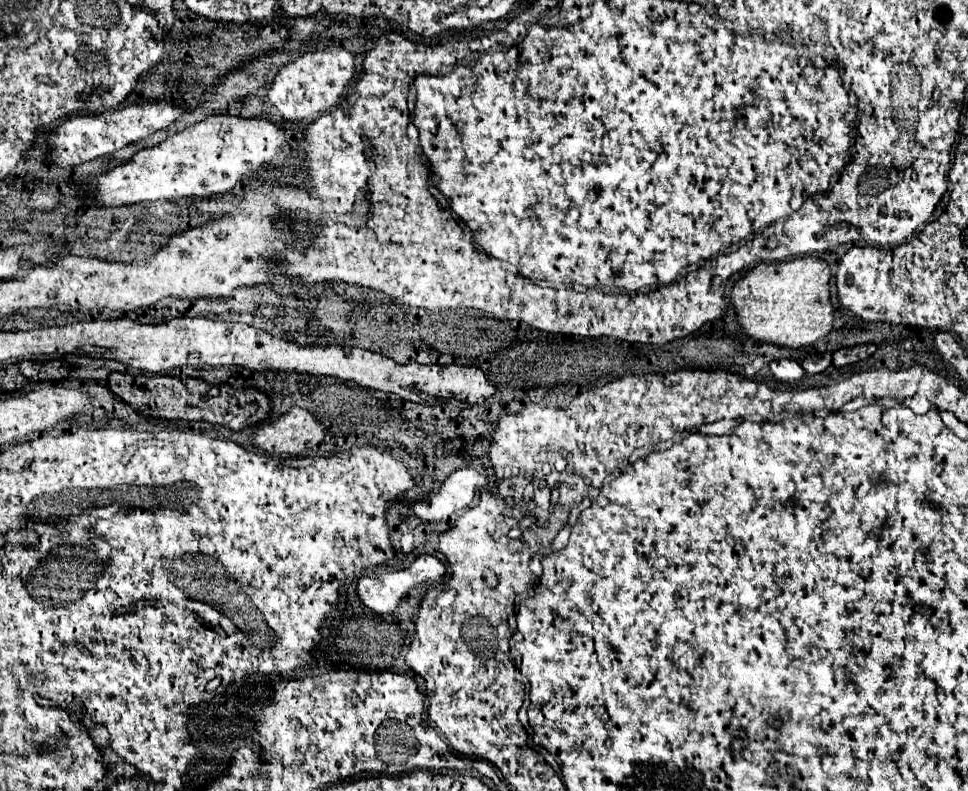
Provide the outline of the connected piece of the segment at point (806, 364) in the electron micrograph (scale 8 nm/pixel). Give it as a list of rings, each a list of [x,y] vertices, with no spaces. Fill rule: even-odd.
[[[825,352],[825,354],[813,354],[809,358],[803,360],[803,370],[807,376],[813,376],[813,374],[819,374],[823,372],[827,366],[831,364],[831,354]]]

